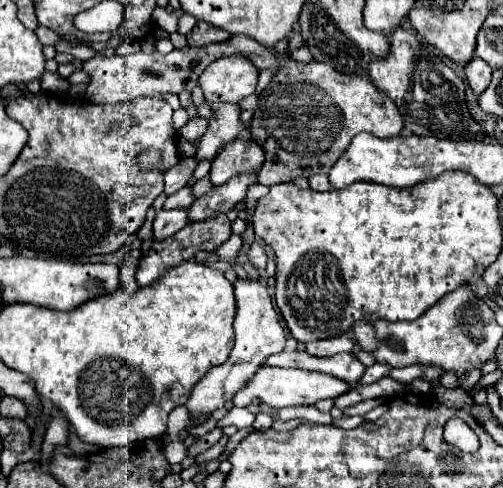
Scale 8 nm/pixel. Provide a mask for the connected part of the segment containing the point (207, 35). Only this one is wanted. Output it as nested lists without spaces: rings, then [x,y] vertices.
[[[196,22],[196,26],[188,32],[186,40],[188,40],[188,46],[206,46],[206,44],[228,40],[230,36],[232,34],[228,34],[216,26],[208,26],[206,22]]]

